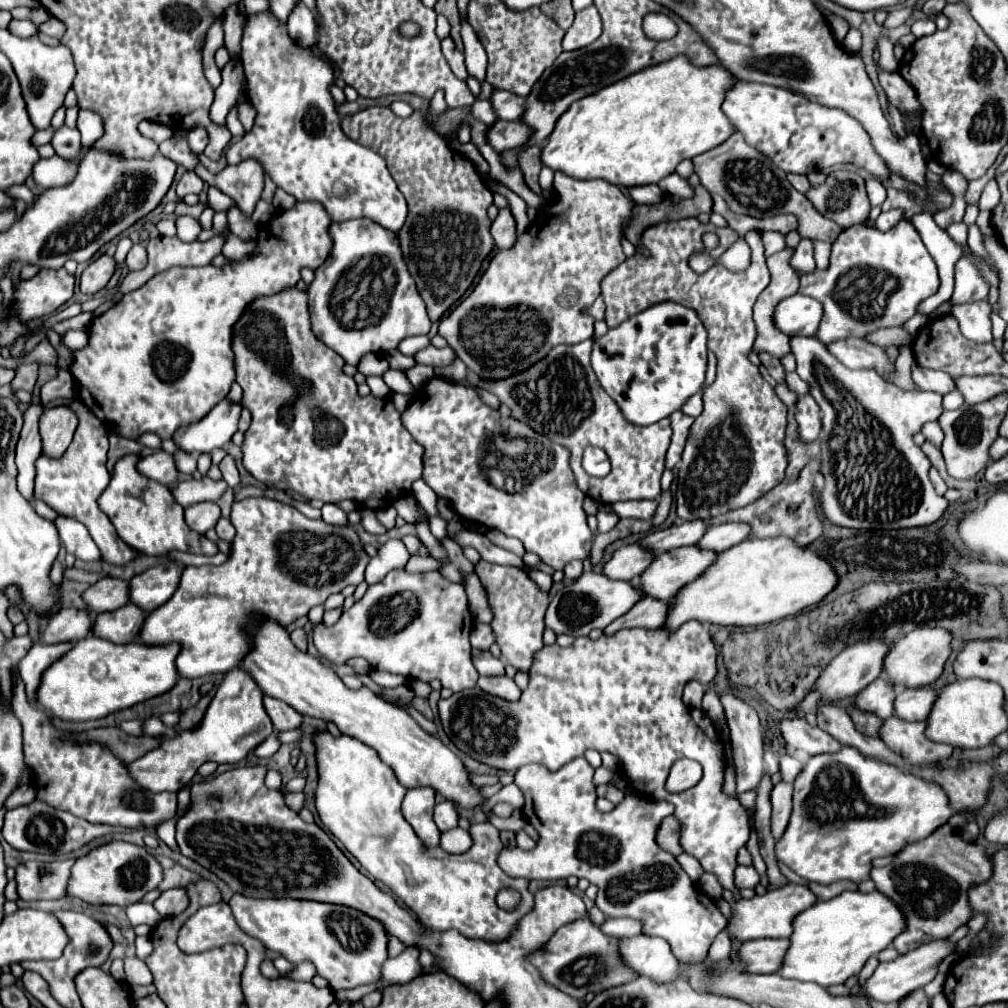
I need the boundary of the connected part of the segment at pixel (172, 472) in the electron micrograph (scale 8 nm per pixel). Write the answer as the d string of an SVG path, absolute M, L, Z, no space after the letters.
M158 450L150 456L144 456L138 462L138 470L144 476L148 476L160 484L166 484L166 486L174 486L180 476L180 472L176 470L176 464L174 464L174 456L164 450Z

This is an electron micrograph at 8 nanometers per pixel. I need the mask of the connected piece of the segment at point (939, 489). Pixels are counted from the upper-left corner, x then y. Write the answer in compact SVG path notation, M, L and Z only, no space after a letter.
M931 466L929 470L929 478L934 485L935 491L938 495L944 496L945 492L947 491L948 487L945 484L944 480L940 477L939 473L937 472L936 468Z

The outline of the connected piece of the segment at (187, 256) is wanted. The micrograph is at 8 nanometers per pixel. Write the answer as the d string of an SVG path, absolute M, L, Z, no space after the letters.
M220 232L206 242L182 242L178 236L156 236L148 240L148 264L140 272L128 272L120 280L118 292L128 294L148 282L154 274L172 268L172 266L206 266L214 256L222 254L222 246L226 242L226 234Z

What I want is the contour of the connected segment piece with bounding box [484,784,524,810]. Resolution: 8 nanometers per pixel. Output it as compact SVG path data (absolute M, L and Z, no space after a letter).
M508 784L508 786L504 786L496 796L488 798L484 810L492 810L496 802L510 802L514 808L522 808L522 804L524 804L524 794L522 794L522 790L520 790L516 784Z

